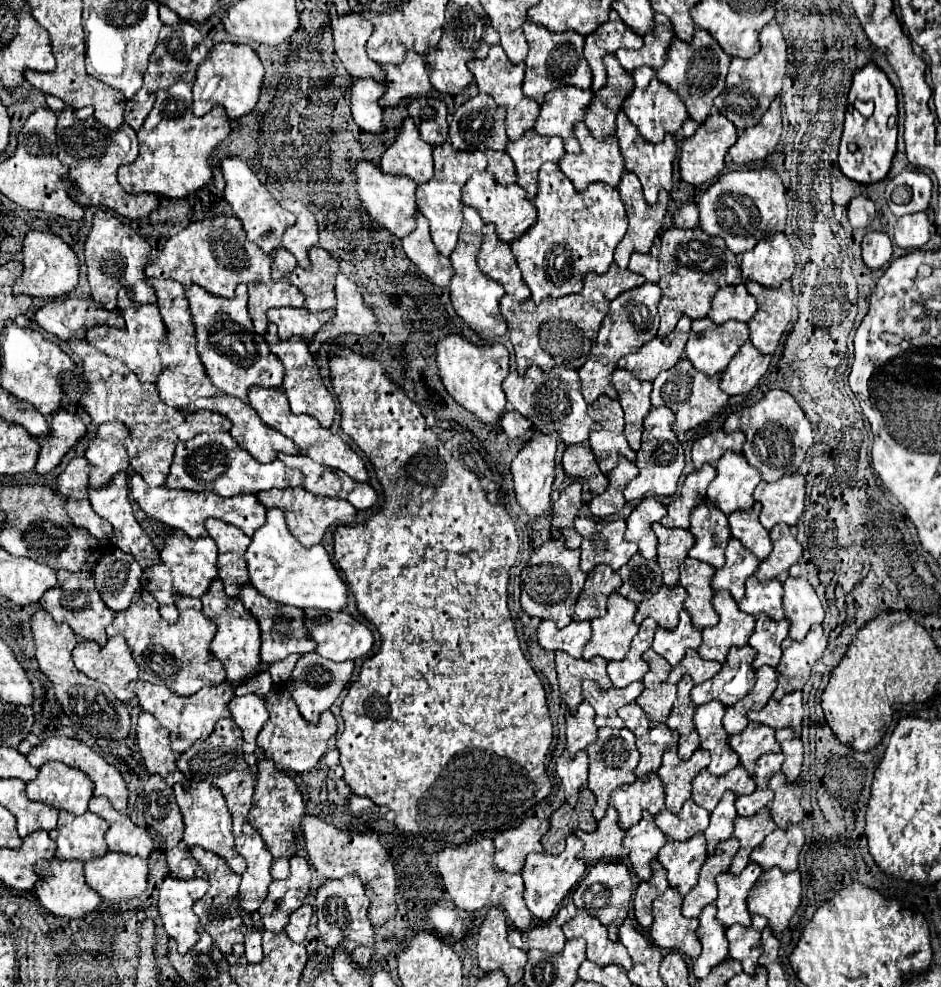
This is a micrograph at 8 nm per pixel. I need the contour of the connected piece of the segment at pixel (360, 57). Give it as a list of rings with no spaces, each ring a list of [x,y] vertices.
[[[347,14],[347,16],[333,16],[333,42],[335,42],[335,50],[337,56],[341,58],[343,66],[347,68],[347,72],[353,78],[373,78],[377,82],[385,82],[385,74],[381,72],[379,64],[373,62],[367,52],[365,52],[365,44],[369,40],[373,32],[373,24],[369,24],[369,20],[365,20],[359,14]]]

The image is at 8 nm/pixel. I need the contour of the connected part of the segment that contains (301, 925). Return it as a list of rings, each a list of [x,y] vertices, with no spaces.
[[[301,906],[299,910],[295,910],[293,914],[291,914],[291,920],[289,920],[289,928],[285,930],[295,942],[303,942],[305,940],[305,934],[307,934],[307,930],[309,930],[309,922],[311,922],[311,914],[313,914],[313,910],[311,910],[311,906]]]

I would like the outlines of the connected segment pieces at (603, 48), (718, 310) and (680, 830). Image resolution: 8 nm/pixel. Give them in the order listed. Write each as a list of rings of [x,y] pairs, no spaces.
[[[611,10],[609,20],[601,28],[597,28],[597,32],[585,36],[583,54],[593,72],[591,90],[597,92],[599,88],[605,86],[605,80],[607,80],[605,64],[603,64],[605,54],[615,54],[619,48],[639,50],[641,46],[643,46],[643,38],[637,36],[633,30],[629,30],[623,24],[623,20],[619,18],[619,14],[615,10]]]
[[[737,284],[737,286],[723,286],[717,290],[709,318],[715,324],[723,324],[727,320],[749,322],[755,316],[755,312],[757,312],[757,302],[747,292],[745,284]]]
[[[687,800],[679,814],[673,814],[669,810],[663,810],[655,816],[657,828],[669,836],[671,840],[685,842],[697,832],[705,832],[709,826],[709,812],[701,806],[697,806],[693,800]]]

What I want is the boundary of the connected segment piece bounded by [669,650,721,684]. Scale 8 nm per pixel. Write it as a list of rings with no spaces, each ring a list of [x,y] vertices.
[[[689,650],[685,654],[685,658],[671,670],[669,680],[671,680],[671,684],[677,684],[685,674],[689,674],[695,684],[701,684],[701,682],[709,680],[713,674],[717,674],[719,670],[721,670],[721,664],[717,664],[717,662],[705,662],[697,654],[697,650]]]

